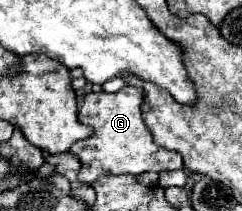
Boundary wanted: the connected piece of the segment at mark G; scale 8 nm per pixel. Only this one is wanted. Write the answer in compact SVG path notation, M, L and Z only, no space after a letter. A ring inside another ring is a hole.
M125 85L117 93L89 93L83 99L83 105L79 109L79 121L83 125L89 125L93 129L93 135L85 141L75 143L69 151L81 161L79 181L93 183L101 175L139 175L145 171L161 173L165 169L185 169L181 155L175 151L157 147L153 141L151 131L145 127L141 117L141 99L143 91L141 87Z

